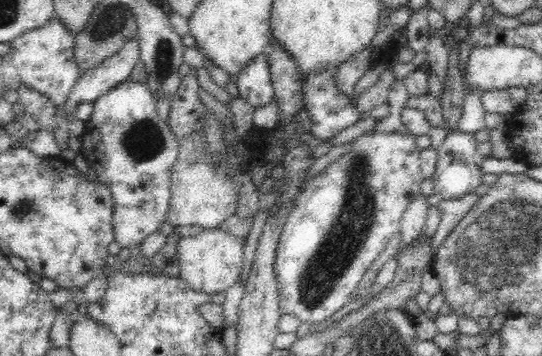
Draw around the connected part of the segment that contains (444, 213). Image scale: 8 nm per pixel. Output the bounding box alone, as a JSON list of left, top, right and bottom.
[430,193,479,252]

